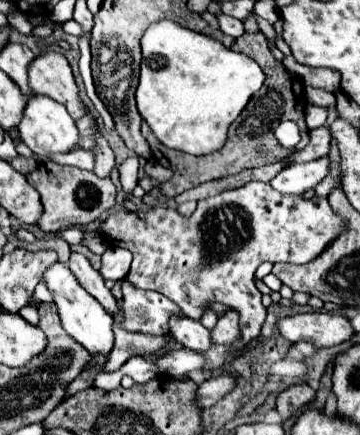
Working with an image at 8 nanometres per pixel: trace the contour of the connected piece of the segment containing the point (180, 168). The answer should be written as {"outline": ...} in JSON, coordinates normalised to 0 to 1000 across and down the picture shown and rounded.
{"outline":[[[681,76],[675,85],[653,90],[642,113],[669,117],[669,122],[692,126],[697,136],[708,136],[719,145],[719,154],[731,159],[731,168],[742,172],[742,182],[736,182],[731,200],[719,205],[719,214],[708,214],[697,223],[697,232],[686,237],[686,246],[675,251],[664,274],[642,287],[636,320],[631,320],[619,343],[608,343],[597,352],[581,352],[581,356],[542,361],[542,356],[519,356],[519,352],[464,343],[458,333],[447,338],[447,352],[464,366],[469,389],[481,393],[481,411],[464,416],[464,421],[447,421],[447,444],[469,457],[492,453],[497,444],[508,444],[531,430],[547,430],[553,421],[636,407],[636,402],[658,402],[675,389],[747,379],[747,375],[781,370],[786,361],[808,356],[814,343],[792,343],[758,310],[764,292],[781,283],[781,274],[814,274],[836,292],[836,343],[858,329],[858,306],[853,306],[853,287],[847,287],[847,218],[842,218],[842,205],[836,205],[836,186],[831,186],[831,177],[803,168],[758,131],[731,76]]]}

